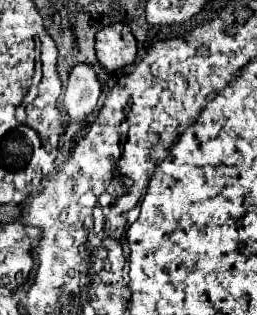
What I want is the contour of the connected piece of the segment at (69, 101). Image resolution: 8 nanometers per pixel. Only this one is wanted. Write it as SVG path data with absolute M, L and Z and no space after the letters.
M77 64L69 72L67 88L63 94L63 110L73 122L87 122L95 112L101 96L101 84L87 64Z

